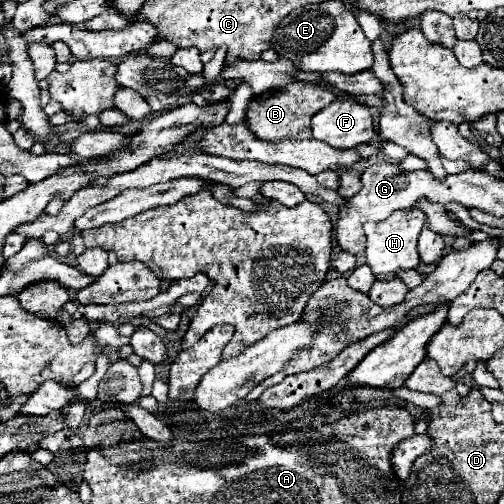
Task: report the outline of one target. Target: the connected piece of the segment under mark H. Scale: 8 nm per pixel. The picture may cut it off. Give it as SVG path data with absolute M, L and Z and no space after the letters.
M396 210L382 222L364 224L364 232L368 236L366 244L366 264L374 274L394 274L398 268L416 268L420 264L420 256L416 250L418 236L426 224L426 216L420 210Z

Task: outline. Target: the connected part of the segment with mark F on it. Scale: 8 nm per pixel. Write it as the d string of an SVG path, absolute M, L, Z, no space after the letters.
M338 98L312 116L312 136L332 148L354 148L374 138L370 108L352 100Z

